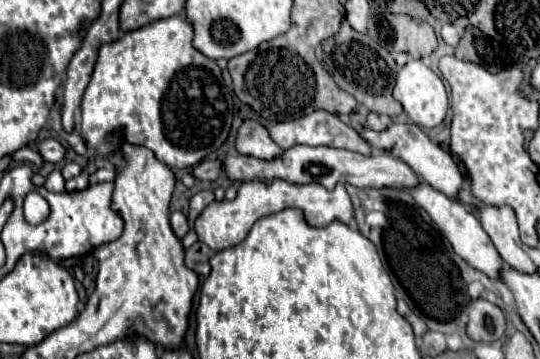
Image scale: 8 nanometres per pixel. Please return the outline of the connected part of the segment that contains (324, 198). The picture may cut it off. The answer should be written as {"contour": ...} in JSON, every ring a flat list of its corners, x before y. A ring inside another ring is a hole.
{"contour":[[253,179,251,183,241,183,237,197,233,201,223,199,223,201,213,201,211,205,207,205,195,221,195,231,199,235,199,241,207,243,213,251,223,251,227,247,239,245,259,217,277,213,287,207,301,209,307,225,311,227,325,227,333,221,341,221,349,225,353,221,353,203,343,183,339,183,333,191,329,191,319,183,293,185,283,179,273,179,271,183,263,183,263,179]]}

